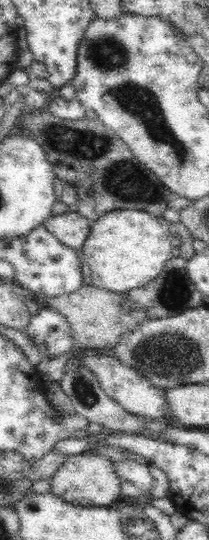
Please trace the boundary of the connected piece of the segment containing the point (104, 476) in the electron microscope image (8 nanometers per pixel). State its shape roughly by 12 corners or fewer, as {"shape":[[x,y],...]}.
{"shape":[[67,456],[51,491],[75,506],[121,500],[110,458]]}

